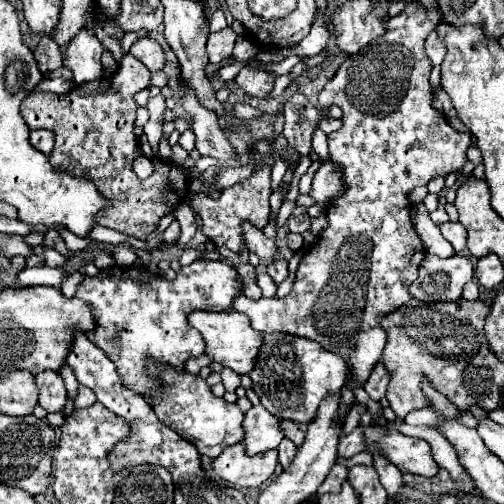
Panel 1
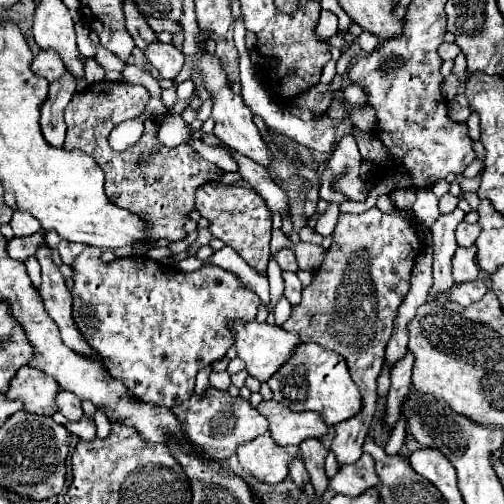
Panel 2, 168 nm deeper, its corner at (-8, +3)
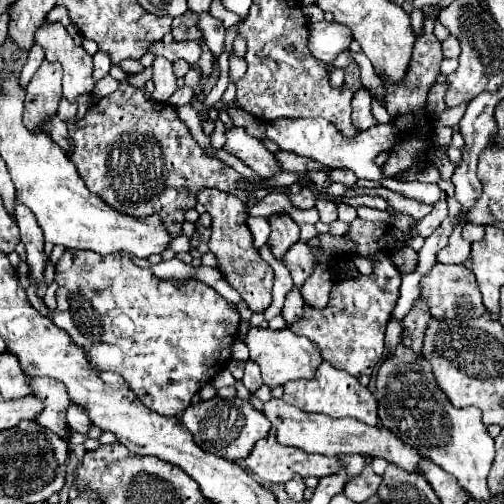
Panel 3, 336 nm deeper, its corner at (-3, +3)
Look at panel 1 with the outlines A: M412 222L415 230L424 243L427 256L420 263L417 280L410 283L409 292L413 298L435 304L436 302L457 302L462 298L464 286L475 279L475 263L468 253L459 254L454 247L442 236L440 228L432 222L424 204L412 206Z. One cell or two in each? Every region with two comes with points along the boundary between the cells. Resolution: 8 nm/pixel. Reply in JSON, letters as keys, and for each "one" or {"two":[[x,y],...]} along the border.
{"A":{"two":[[427,254],[435,254],[440,257],[449,257],[456,254]]}}

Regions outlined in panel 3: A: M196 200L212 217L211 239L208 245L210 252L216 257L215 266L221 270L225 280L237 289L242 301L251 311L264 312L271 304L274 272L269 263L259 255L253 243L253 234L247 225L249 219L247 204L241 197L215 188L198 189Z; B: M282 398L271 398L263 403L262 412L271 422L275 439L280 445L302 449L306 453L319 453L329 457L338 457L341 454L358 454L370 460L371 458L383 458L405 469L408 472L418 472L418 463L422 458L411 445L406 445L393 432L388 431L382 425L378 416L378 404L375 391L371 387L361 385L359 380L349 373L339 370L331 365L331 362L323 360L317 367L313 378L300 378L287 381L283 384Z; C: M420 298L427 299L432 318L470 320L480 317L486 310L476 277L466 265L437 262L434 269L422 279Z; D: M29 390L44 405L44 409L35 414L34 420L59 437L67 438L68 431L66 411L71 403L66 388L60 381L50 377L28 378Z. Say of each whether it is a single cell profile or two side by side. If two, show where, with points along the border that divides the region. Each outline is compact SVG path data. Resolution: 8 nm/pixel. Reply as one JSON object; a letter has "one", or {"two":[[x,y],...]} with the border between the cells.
{"A":"one","B":{"two":[[281,399],[303,410],[322,412],[332,417],[351,416],[367,424],[379,425]]},"C":"one","D":"one"}

